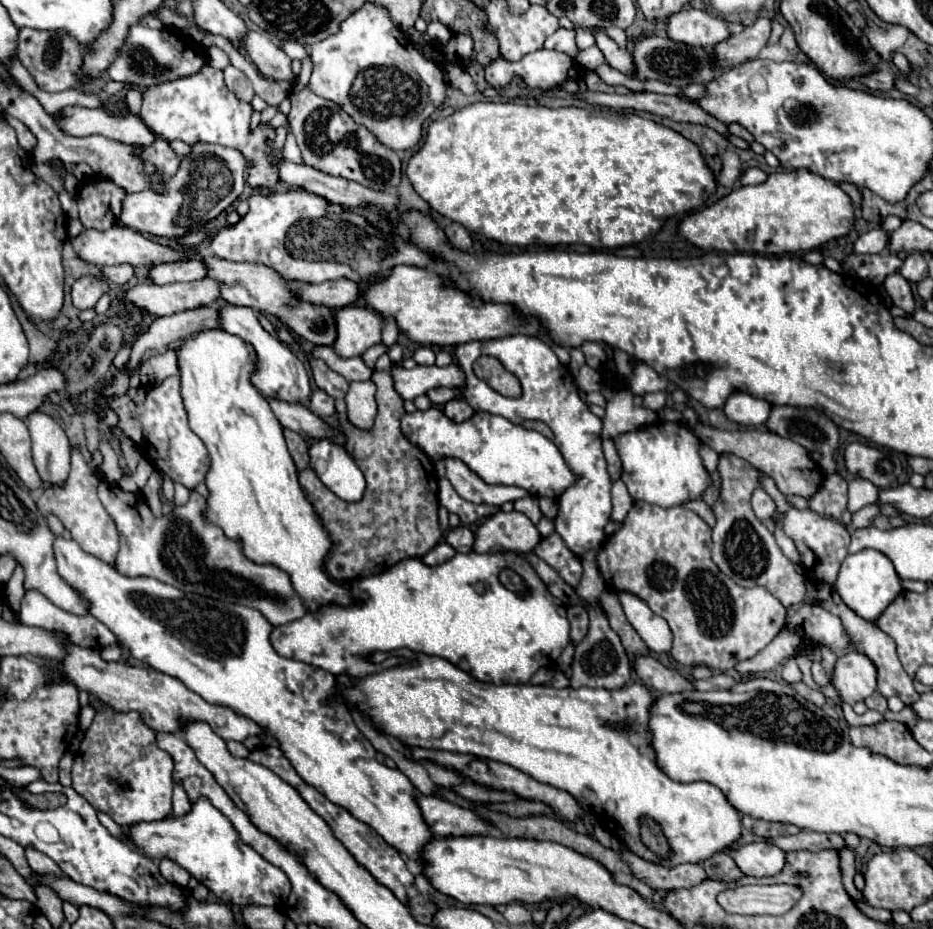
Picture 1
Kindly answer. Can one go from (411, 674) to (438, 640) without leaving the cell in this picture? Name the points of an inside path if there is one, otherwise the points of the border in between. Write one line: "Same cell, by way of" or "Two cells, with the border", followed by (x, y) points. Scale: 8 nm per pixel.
Two cells, with the border (400, 658), (395, 654), (400, 650), (409, 650), (414, 654), (440, 657), (450, 661), (455, 667), (467, 671), (469, 675), (478, 679)

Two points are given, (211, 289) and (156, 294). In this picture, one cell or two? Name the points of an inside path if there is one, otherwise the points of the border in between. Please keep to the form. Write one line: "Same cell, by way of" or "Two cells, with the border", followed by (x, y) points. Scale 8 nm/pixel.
Same cell, by way of (184, 291)

